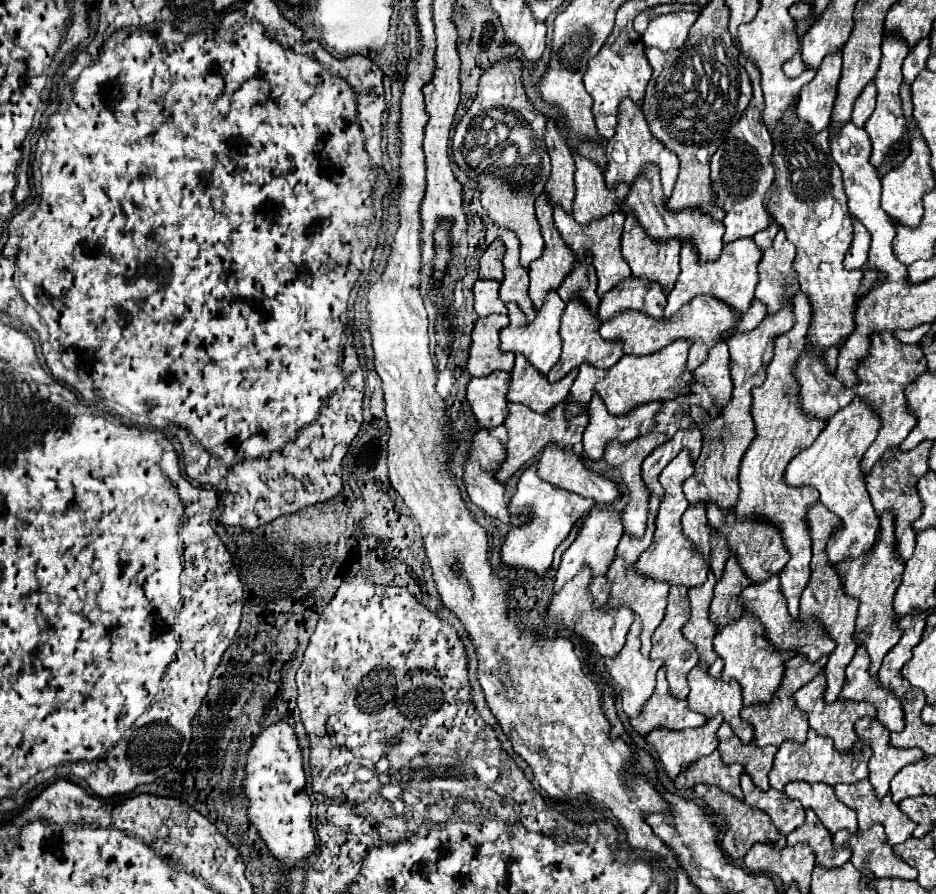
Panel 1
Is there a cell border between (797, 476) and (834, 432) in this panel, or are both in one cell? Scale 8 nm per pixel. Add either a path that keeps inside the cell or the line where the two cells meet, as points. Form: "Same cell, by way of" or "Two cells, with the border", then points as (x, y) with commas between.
Same cell, by way of (804, 470), (819, 462)

